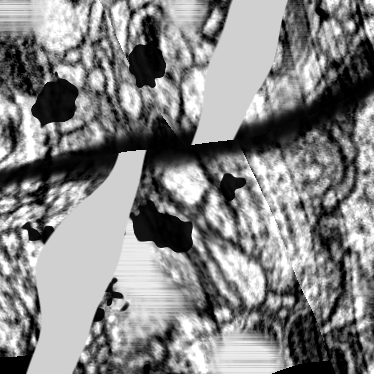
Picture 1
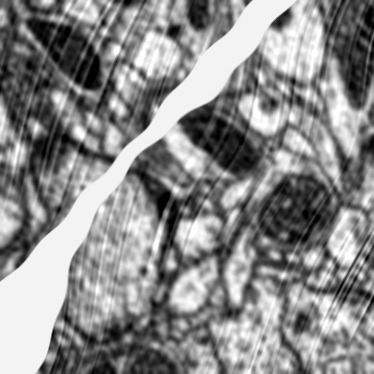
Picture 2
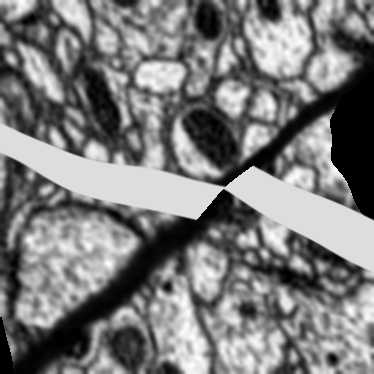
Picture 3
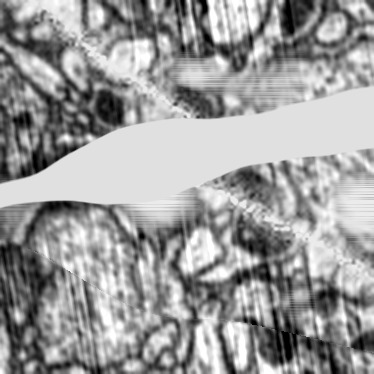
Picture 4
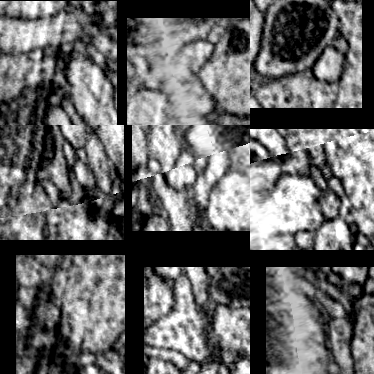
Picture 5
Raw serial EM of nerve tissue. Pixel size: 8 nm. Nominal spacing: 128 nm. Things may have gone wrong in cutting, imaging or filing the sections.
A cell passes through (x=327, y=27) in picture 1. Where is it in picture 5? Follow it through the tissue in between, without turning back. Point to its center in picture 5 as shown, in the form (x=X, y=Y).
(x=100, y=162)

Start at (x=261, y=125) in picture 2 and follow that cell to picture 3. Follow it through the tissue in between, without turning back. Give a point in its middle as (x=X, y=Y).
(x=233, y=96)

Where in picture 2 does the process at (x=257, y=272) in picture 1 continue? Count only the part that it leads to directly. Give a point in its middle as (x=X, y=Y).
(x=189, y=293)

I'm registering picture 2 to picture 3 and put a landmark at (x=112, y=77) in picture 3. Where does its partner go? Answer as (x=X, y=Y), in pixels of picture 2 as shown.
(x=101, y=55)

